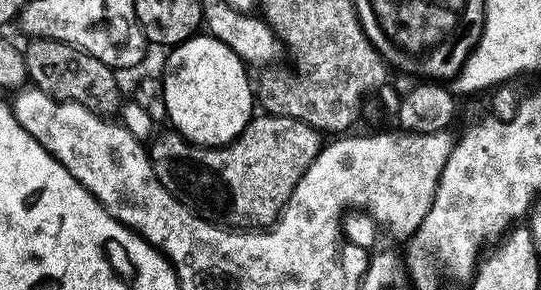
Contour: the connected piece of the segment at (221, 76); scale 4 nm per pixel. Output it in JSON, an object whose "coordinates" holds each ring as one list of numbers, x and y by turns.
{"coordinates":[[207,32,197,33,185,42,179,42,167,51,168,63,164,66,164,95,167,121,173,122,175,133,197,146,224,146,232,142,247,128,254,117,254,82,248,79,249,67,230,48]]}

